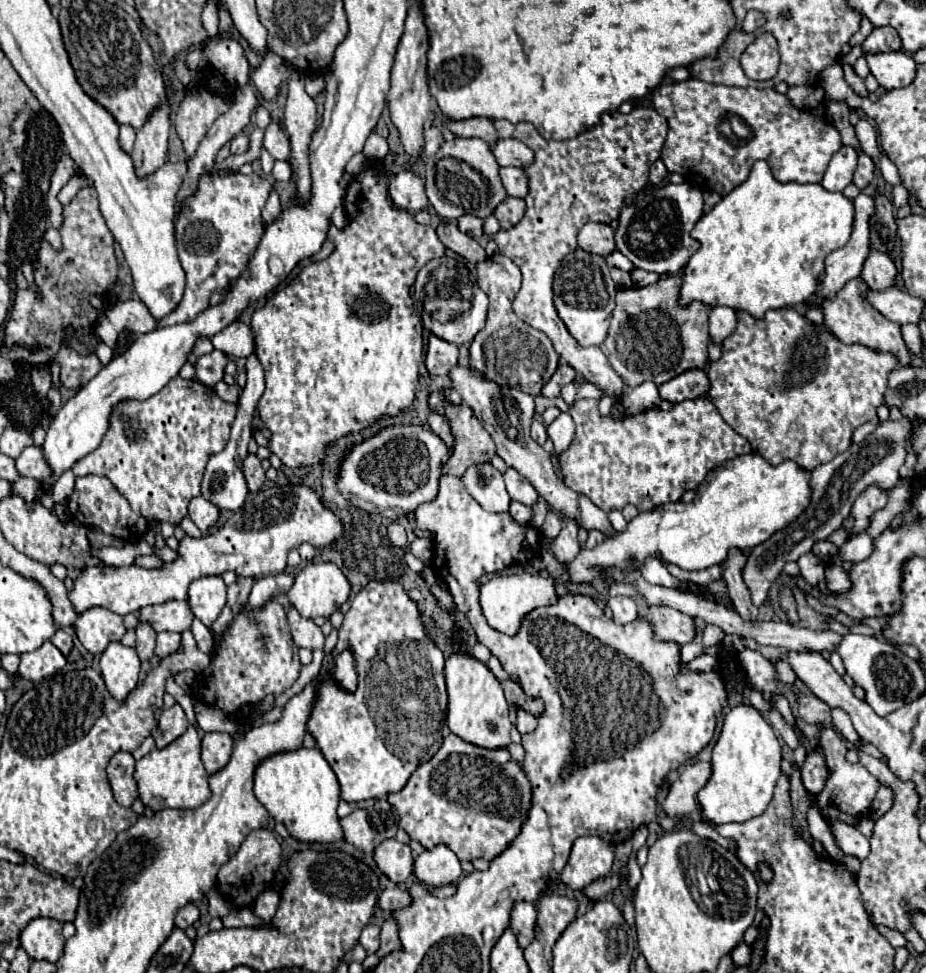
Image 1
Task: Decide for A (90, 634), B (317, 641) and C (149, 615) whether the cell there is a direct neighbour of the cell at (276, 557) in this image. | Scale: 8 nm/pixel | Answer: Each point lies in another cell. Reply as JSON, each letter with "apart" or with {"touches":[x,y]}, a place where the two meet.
{"A":{"touches":[102,607]},"B":"apart","C":{"touches":[162,602]}}

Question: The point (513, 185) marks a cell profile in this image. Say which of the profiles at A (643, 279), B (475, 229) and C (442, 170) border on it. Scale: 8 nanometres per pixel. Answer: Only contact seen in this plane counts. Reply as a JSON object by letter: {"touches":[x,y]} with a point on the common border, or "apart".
{"A":"apart","B":"apart","C":{"touches":[501,182]}}

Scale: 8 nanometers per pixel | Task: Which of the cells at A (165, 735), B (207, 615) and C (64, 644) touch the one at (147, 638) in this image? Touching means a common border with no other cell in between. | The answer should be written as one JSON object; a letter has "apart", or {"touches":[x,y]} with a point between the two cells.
{"A":"apart","B":"apart","C":"apart"}

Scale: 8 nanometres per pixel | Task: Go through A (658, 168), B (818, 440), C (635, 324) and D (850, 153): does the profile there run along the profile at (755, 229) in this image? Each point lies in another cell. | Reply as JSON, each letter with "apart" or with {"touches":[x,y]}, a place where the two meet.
{"A":"apart","B":{"touches":[766,312]},"C":{"touches":[692,300]},"D":{"touches":[829,190]}}

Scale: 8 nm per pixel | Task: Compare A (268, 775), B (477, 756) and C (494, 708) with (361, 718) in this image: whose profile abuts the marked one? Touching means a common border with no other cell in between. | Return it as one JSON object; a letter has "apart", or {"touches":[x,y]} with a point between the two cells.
{"A":{"touches":[331,768]},"B":{"touches":[416,768]},"C":{"touches":[446,691]}}

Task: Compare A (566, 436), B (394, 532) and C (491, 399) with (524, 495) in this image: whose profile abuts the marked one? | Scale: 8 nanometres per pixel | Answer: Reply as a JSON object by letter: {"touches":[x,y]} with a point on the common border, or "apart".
{"A":"apart","B":"apart","C":{"touches":[525,478]}}

